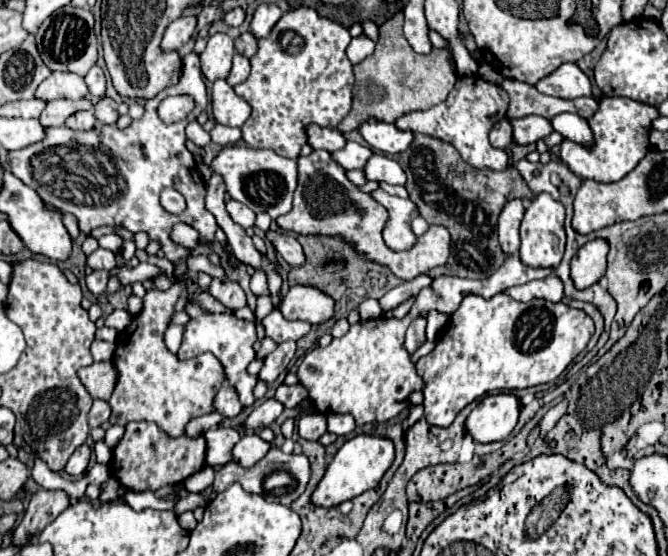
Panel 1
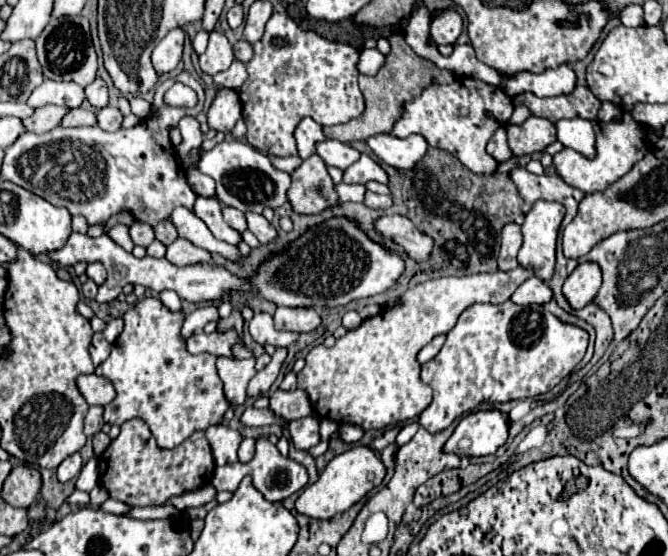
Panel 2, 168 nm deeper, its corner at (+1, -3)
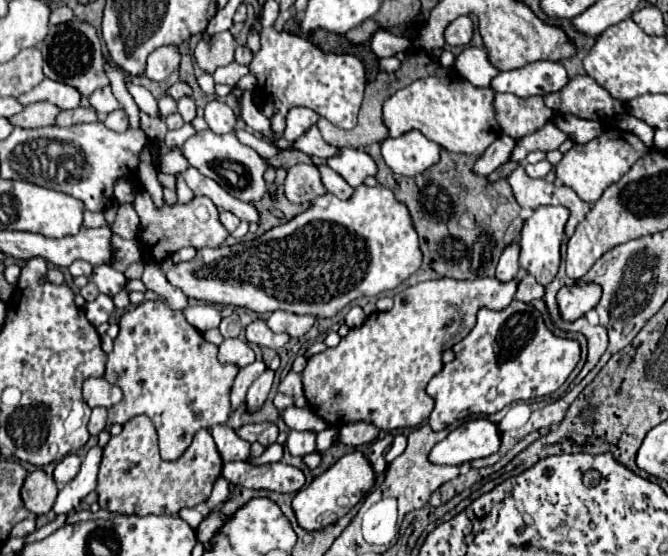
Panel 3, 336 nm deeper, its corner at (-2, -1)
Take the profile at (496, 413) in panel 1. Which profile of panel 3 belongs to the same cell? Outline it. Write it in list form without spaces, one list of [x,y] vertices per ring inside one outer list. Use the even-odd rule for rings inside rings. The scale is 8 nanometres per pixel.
[[[468,419],[434,445],[430,461],[436,465],[462,465],[496,453],[500,445],[502,439],[496,423],[488,419]]]

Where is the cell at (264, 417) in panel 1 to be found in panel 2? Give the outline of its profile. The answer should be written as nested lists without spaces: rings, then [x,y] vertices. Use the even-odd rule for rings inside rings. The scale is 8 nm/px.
[[[277,389],[271,395],[269,409],[273,409],[279,417],[285,417],[287,421],[309,417],[313,413],[313,407],[309,405],[309,397],[303,389],[295,389],[295,391]]]

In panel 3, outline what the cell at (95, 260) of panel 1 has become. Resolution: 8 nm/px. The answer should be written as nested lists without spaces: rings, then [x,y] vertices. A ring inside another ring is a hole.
[[[100,265],[100,267],[94,267],[94,271],[90,275],[90,281],[96,283],[100,293],[106,293],[106,295],[114,297],[124,287],[126,277],[124,277],[124,273],[116,271],[108,265]]]

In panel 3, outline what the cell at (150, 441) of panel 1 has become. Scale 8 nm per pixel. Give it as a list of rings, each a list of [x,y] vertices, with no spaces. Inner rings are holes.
[[[138,415],[124,423],[124,429],[120,435],[112,437],[108,445],[104,447],[100,473],[98,473],[98,503],[102,509],[122,513],[122,515],[176,515],[182,507],[194,507],[198,503],[204,503],[212,491],[214,481],[220,477],[222,471],[222,459],[216,451],[216,443],[208,429],[200,429],[190,447],[184,451],[184,455],[176,461],[164,461],[158,455],[158,441],[156,441],[156,429],[152,421],[146,415]]]

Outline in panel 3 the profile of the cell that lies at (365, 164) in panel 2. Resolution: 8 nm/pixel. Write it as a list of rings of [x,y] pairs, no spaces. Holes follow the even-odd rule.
[[[342,149],[338,157],[328,159],[328,167],[342,175],[352,187],[362,185],[366,177],[378,173],[374,159],[362,149]]]

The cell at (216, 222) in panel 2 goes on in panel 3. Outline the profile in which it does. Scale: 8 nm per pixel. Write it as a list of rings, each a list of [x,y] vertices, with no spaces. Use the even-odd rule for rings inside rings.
[[[140,191],[134,199],[134,209],[140,217],[140,233],[138,233],[138,241],[142,245],[142,251],[146,255],[148,261],[162,261],[166,257],[170,257],[174,251],[182,249],[182,247],[196,247],[196,249],[204,249],[204,247],[220,247],[226,237],[230,235],[226,231],[226,227],[220,223],[218,219],[218,209],[216,205],[208,199],[208,197],[194,197],[190,203],[180,205],[176,203],[174,207],[164,205],[162,209],[156,209],[152,205],[152,199],[146,191]]]

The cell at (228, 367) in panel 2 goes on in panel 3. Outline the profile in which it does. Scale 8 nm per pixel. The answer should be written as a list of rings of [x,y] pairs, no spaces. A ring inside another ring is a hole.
[[[224,339],[224,343],[220,345],[218,359],[220,359],[220,363],[234,363],[236,367],[246,367],[256,357],[254,357],[254,351],[244,341]]]

